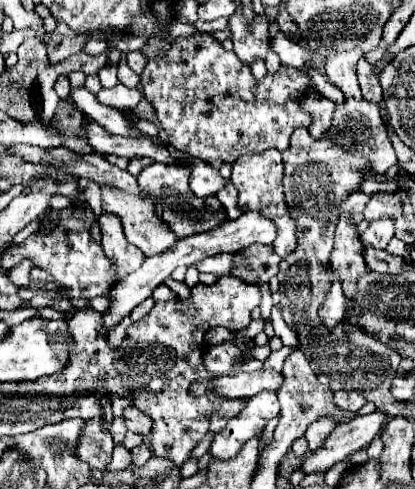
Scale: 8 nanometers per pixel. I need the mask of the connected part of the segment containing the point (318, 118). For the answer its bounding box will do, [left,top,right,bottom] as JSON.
[301,90,335,140]

